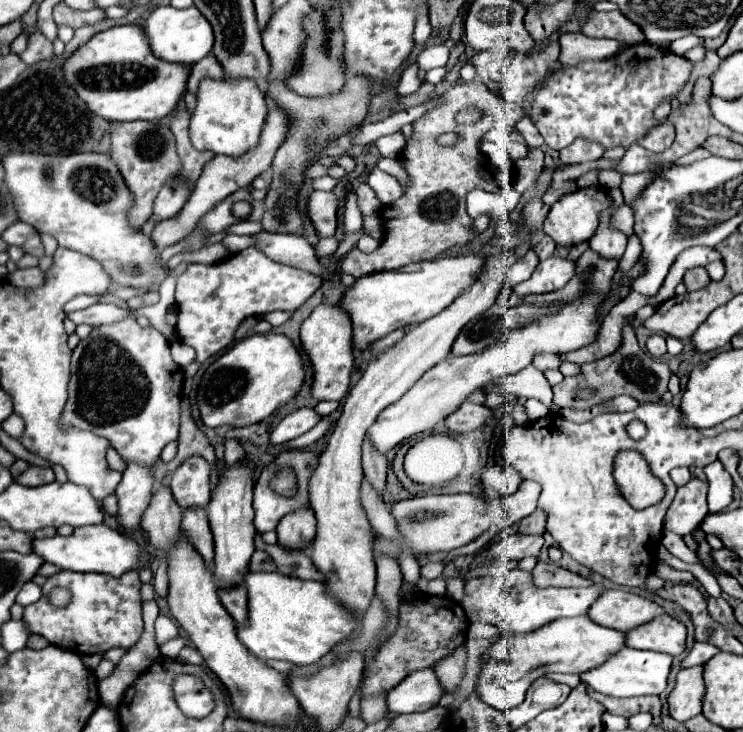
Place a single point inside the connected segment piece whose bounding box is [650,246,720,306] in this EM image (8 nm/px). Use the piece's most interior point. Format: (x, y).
(698, 256)

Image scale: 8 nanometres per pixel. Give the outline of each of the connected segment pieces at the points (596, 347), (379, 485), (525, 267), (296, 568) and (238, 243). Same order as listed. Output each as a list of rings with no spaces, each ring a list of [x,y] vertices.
[[[632,292],[628,298],[624,298],[620,304],[616,304],[612,308],[612,312],[604,318],[604,326],[600,330],[600,338],[592,346],[586,346],[586,348],[580,348],[576,352],[570,352],[570,354],[562,356],[562,362],[586,364],[590,360],[598,360],[598,358],[610,356],[610,352],[620,348],[624,324],[628,324],[628,318],[634,312],[637,312],[638,308],[642,308],[644,304],[648,304],[648,300],[642,294]]]
[[[364,438],[362,444],[362,468],[364,468],[364,476],[370,480],[370,484],[382,494],[384,492],[384,484],[386,484],[386,454],[376,452],[372,448],[372,442],[368,438]]]
[[[528,250],[518,262],[514,262],[514,264],[510,266],[510,272],[508,272],[508,278],[504,280],[502,292],[504,292],[504,294],[510,294],[512,288],[514,288],[516,284],[528,280],[528,278],[532,276],[536,264],[538,264],[538,256],[536,256],[536,252],[534,252],[534,250]]]
[[[260,534],[256,536],[256,548],[270,552],[270,558],[278,566],[278,572],[292,576],[292,578],[300,578],[300,580],[320,580],[320,582],[324,582],[324,574],[320,574],[312,566],[312,560],[304,552],[294,552],[294,550],[284,552],[284,548],[278,546],[278,544],[268,546],[268,544],[262,542]]]
[[[228,234],[224,240],[226,248],[230,252],[240,252],[240,250],[246,250],[248,246],[254,246],[254,236],[236,236],[236,234]]]

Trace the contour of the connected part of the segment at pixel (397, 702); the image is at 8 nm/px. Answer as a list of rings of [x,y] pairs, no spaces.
[[[434,668],[416,670],[406,676],[390,694],[388,694],[388,710],[392,714],[412,714],[430,710],[440,702],[444,688],[434,672]]]

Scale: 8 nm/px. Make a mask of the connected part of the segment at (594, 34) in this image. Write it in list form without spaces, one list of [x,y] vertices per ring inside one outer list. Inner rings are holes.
[[[592,12],[580,32],[590,38],[614,38],[622,44],[638,44],[644,42],[644,34],[636,24],[632,24],[622,12]]]

